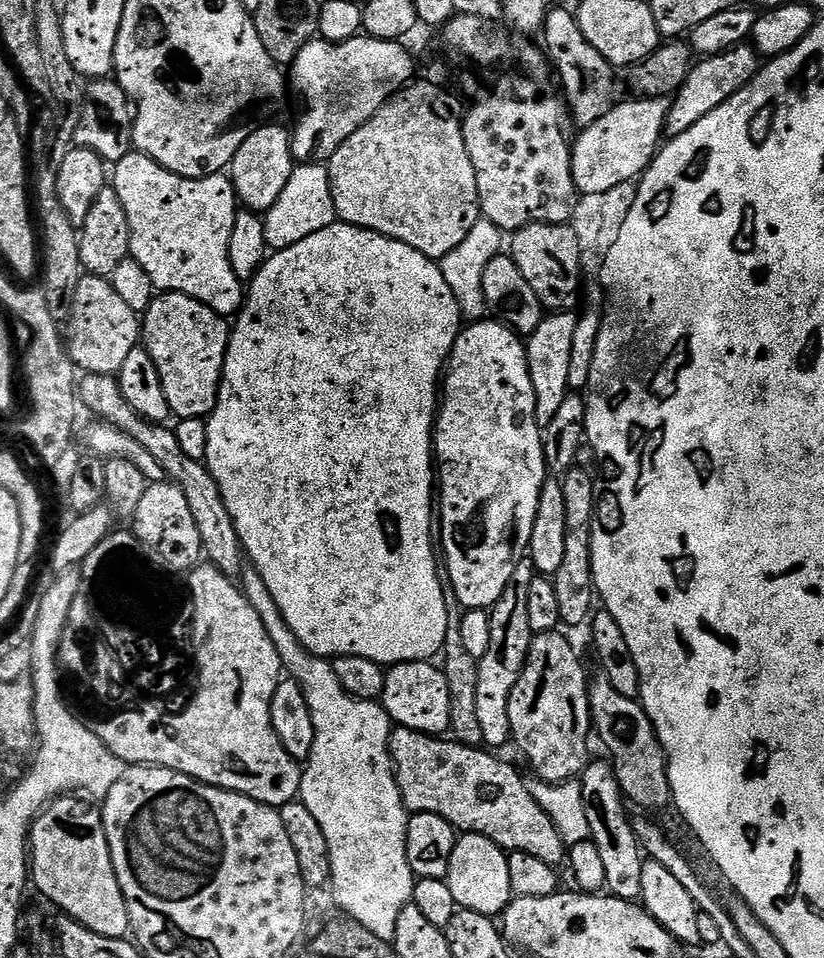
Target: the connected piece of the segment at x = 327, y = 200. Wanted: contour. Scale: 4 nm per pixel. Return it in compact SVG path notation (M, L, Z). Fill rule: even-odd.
M297 163L290 174L290 182L286 182L278 202L263 213L266 226L266 242L269 249L289 248L302 238L310 238L310 234L318 234L318 230L326 230L326 226L337 223L338 217L328 170L324 164Z

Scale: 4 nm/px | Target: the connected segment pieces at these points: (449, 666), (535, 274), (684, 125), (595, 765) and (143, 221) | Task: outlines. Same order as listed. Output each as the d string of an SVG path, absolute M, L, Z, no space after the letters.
M440 554L436 558L438 582L442 582L442 598L446 598L446 642L442 653L442 671L450 686L450 729L451 735L462 744L480 746L484 744L482 725L478 722L478 670L480 665L467 650L462 647L462 618L465 608L458 602L458 594L454 591L454 582L450 582L450 570L446 558Z
M531 224L511 233L510 255L512 261L522 270L522 278L530 282L530 290L538 294L538 302L552 312L571 312L581 303L580 252L577 235L567 224Z
M747 43L726 50L722 54L697 59L688 71L686 82L682 82L676 95L671 97L672 105L668 115L667 135L674 137L678 134L686 134L686 130L690 130L694 122L702 122L702 118L706 118L710 110L722 106L731 96L738 94L738 90L752 83L752 79L756 77L761 67L761 57L756 49Z
M593 759L584 767L584 773L578 777L582 786L582 798L586 802L586 818L590 821L590 837L594 846L598 848L599 857L606 870L604 888L609 893L623 900L633 902L640 900L642 894L642 870L646 856L641 851L641 845L634 834L633 817L628 816L629 805L620 789L615 770L607 759Z
M134 150L130 154L126 154L126 158L122 158L111 169L110 186L118 194L118 199L122 201L122 210L126 210L126 222L130 222L131 259L136 260L138 266L142 266L142 270L146 270L146 274L150 274L150 282L154 287L161 293L177 292L178 294L186 294L190 298L202 302L210 310L214 310L222 317L235 317L240 309L244 307L246 288L241 280L236 277L234 270L230 266L230 234L234 234L234 218L238 211L236 191L234 190L231 179L227 175L221 174L219 176L204 176L201 180L191 180L190 178L179 176L170 170L166 170L158 162L154 162L146 153Z

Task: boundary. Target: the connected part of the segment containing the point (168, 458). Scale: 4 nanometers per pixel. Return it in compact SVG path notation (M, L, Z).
M85 375L78 384L78 400L96 415L97 421L118 426L118 430L130 434L134 442L142 442L144 449L158 461L158 466L166 470L168 480L177 484L186 494L186 502L190 505L194 523L198 525L207 562L229 578L239 577L246 563L246 553L240 546L238 530L230 518L230 510L226 510L222 490L218 490L218 482L214 482L209 474L207 463L188 457L171 427L164 428L168 426L137 416L134 406L126 402L126 394L122 394L122 386L116 376Z

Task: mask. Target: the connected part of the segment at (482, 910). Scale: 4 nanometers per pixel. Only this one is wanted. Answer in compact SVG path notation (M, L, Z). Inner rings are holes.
M473 832L463 833L457 839L454 854L450 854L447 881L450 894L454 894L454 902L460 908L474 910L478 914L486 914L493 918L499 917L514 899L510 886L508 852L499 848L490 838Z

